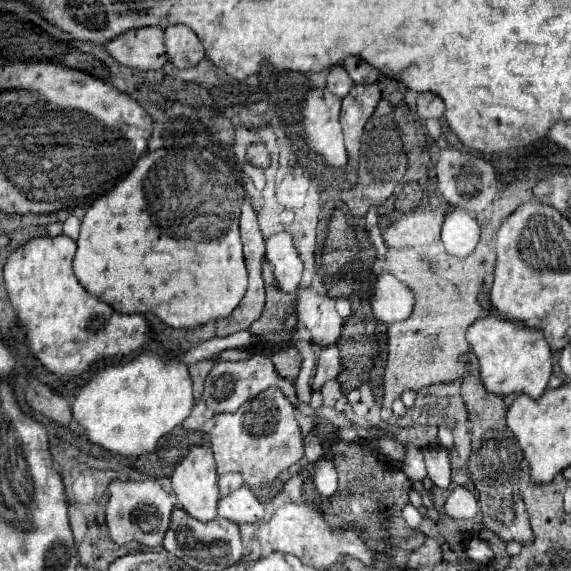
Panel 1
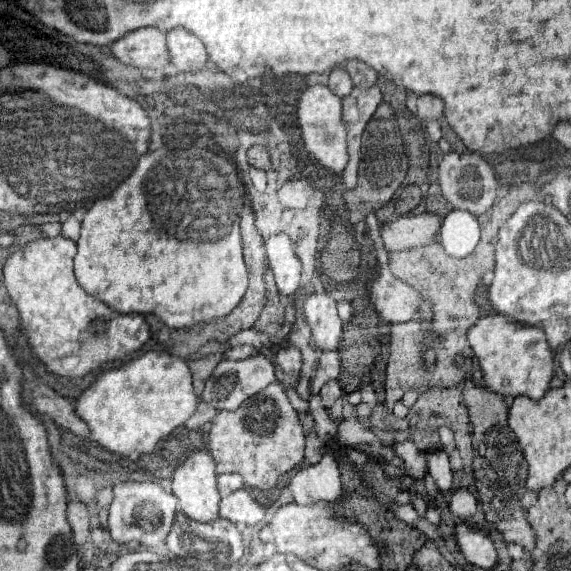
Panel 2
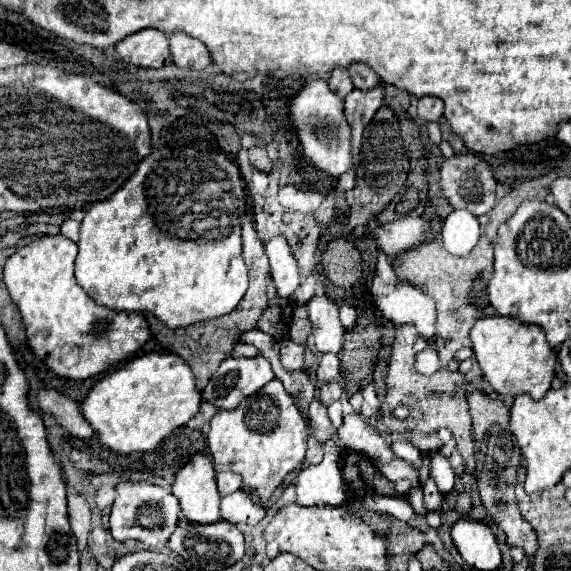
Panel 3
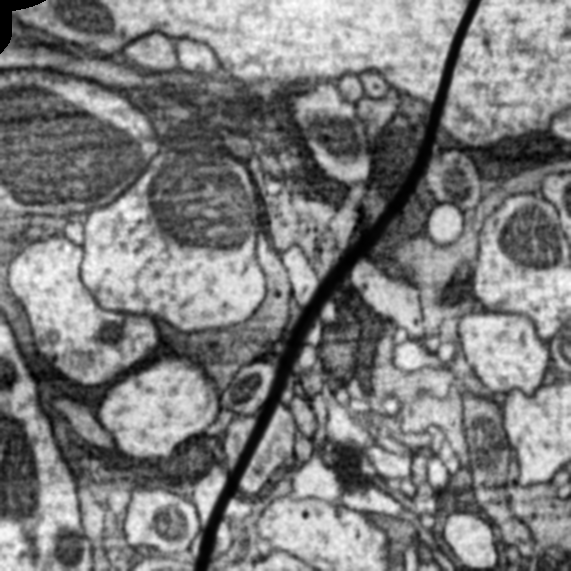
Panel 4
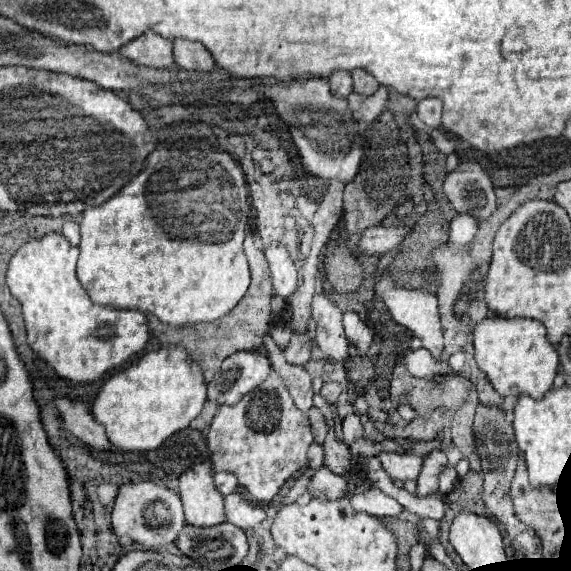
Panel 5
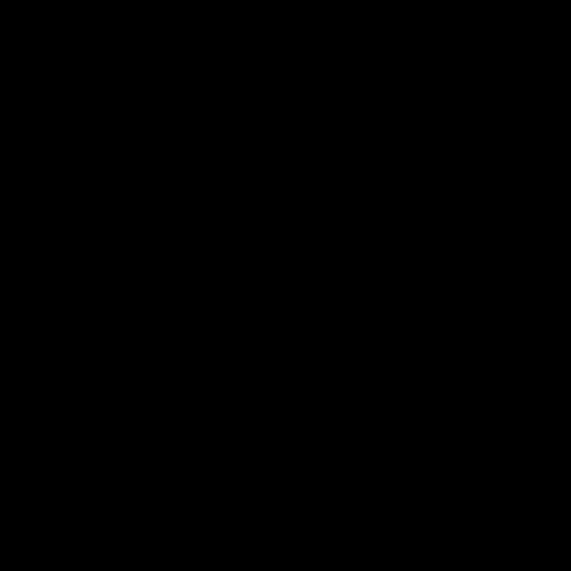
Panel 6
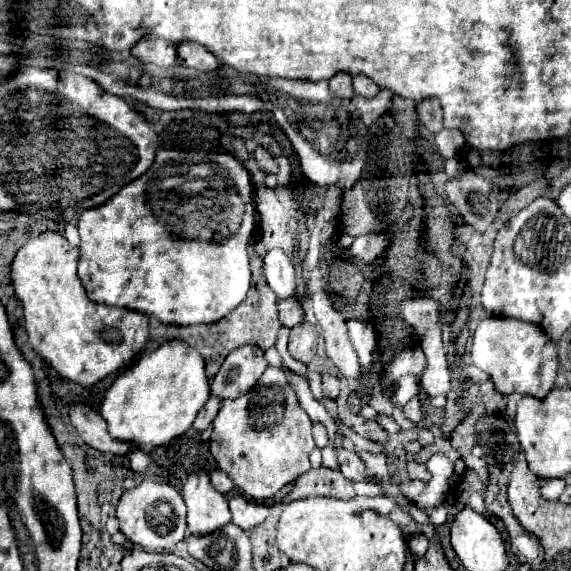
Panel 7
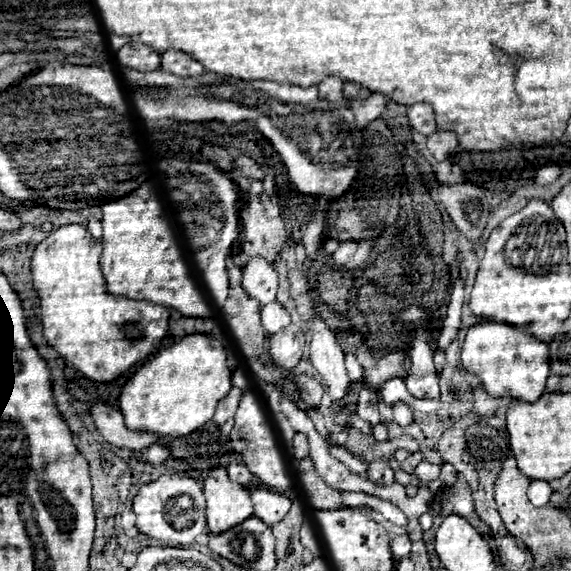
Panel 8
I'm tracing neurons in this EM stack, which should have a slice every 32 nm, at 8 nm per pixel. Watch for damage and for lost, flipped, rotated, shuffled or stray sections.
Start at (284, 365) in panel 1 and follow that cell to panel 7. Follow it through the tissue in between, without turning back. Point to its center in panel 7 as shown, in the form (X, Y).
(303, 347)

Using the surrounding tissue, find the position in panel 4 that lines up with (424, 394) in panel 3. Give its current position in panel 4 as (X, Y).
(411, 388)

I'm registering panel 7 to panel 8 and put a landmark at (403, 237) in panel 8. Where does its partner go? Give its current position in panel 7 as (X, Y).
(413, 233)

